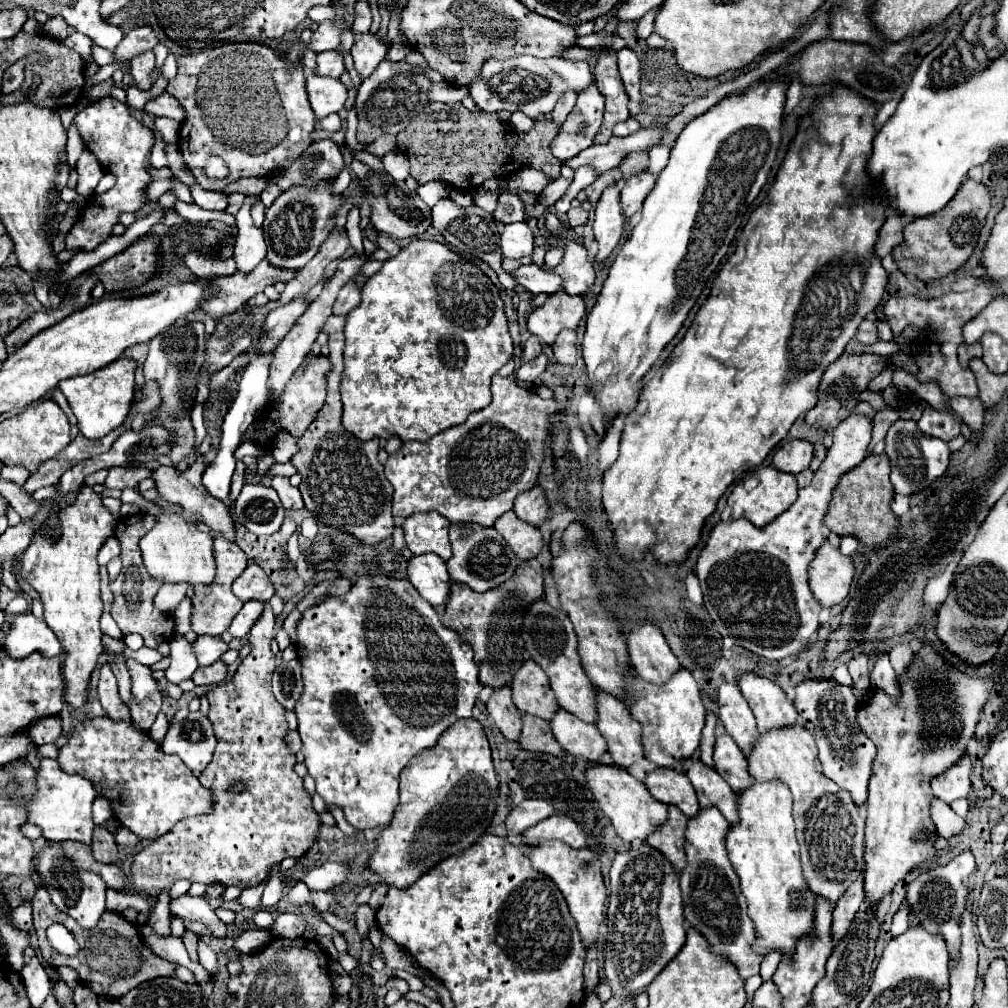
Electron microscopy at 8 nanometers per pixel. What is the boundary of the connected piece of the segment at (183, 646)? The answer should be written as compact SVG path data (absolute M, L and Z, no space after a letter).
M174 635L170 639L170 667L166 669L166 679L170 683L180 683L190 679L198 667L192 643L186 641L184 635Z

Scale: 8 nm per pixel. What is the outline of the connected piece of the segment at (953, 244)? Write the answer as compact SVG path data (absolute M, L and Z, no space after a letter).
M966 179L960 185L956 197L952 197L952 201L948 201L948 205L940 213L934 213L932 217L920 221L912 221L904 227L904 241L892 251L898 269L902 273L916 275L922 281L932 281L956 271L970 257L988 209L990 209L988 187L972 179Z

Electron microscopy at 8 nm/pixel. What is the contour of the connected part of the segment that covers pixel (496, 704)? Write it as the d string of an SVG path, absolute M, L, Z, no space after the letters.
M502 689L500 693L492 693L486 707L488 707L488 713L494 719L496 727L500 729L500 733L510 741L518 741L520 731L522 731L522 717L520 717L518 707L512 703L510 689Z

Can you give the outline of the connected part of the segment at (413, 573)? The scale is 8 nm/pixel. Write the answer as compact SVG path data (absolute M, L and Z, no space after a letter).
M434 553L414 557L412 561L408 561L408 575L410 583L432 607L446 605L452 587L452 577L440 557L436 557Z

